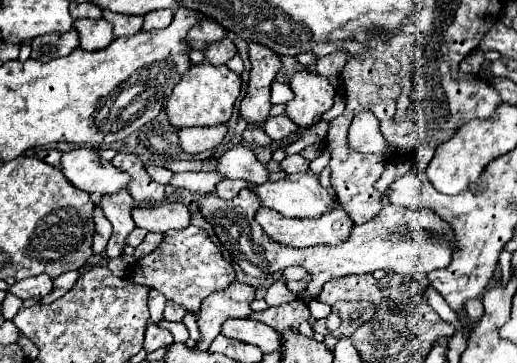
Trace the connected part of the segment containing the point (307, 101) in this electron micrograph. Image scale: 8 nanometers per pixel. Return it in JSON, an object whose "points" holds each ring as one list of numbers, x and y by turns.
{"points":[[296,71,290,79,290,89,294,91,294,99,286,103,286,115,302,127,318,123,332,107,336,95,330,79,314,71]]}

